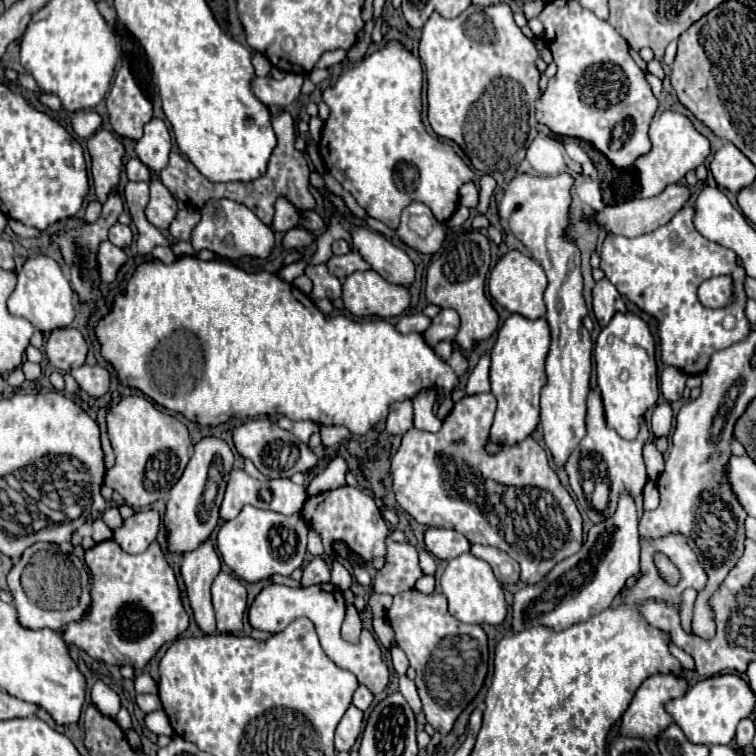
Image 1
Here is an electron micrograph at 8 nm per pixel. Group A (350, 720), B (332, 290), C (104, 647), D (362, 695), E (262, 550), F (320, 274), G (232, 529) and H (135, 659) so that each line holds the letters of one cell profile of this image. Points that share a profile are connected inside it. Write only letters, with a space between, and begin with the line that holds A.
A
B F
C H
D
E G

